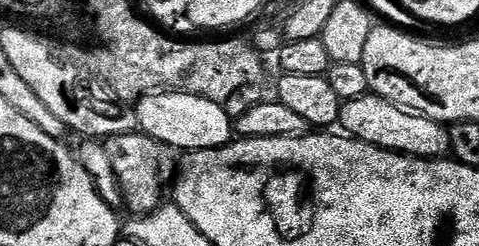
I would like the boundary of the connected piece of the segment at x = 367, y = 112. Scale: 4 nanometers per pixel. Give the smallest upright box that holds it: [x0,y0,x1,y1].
[339,93,452,160]

